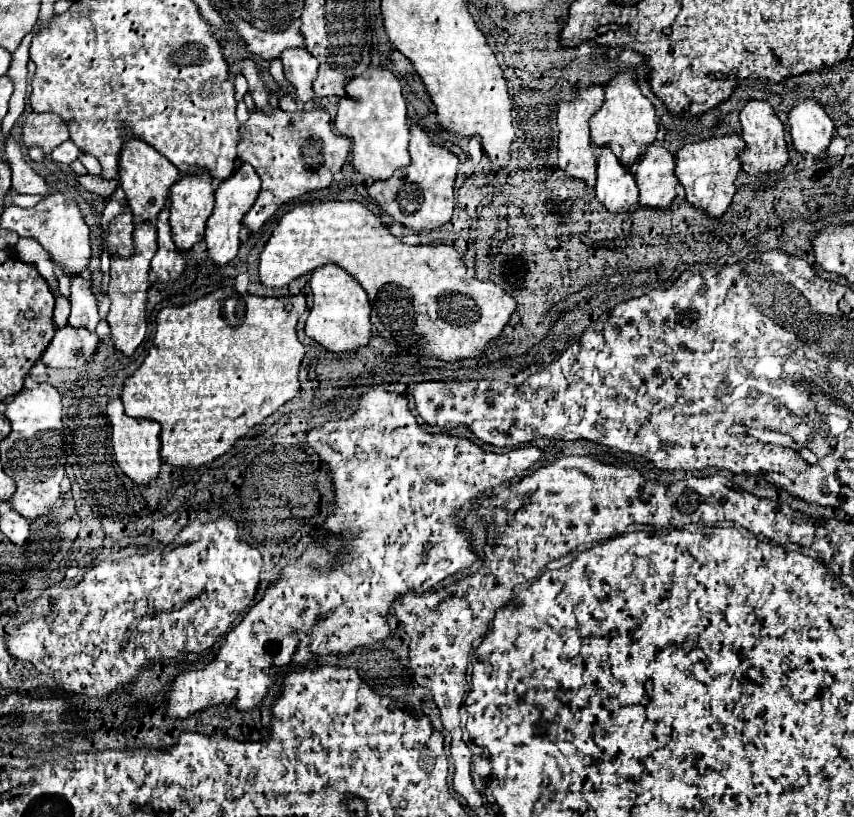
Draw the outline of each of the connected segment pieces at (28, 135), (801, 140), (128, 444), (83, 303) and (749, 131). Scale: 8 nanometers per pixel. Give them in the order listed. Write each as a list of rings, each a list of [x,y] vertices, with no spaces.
[[[28,114],[24,118],[24,130],[22,140],[26,146],[38,144],[44,148],[46,154],[50,154],[58,144],[68,140],[68,128],[60,116],[54,114]]]
[[[814,98],[798,100],[788,114],[792,144],[798,152],[810,152],[814,158],[824,158],[834,136],[834,124],[826,114],[826,106]]]
[[[114,398],[108,402],[108,418],[112,422],[112,446],[114,456],[122,472],[132,478],[136,484],[148,484],[158,476],[162,458],[160,458],[160,424],[154,420],[144,418],[132,418],[124,414],[124,406],[120,398]]]
[[[84,274],[70,276],[70,318],[68,322],[72,326],[84,326],[94,332],[96,324],[100,322],[98,310],[96,310],[96,294],[94,294],[94,284],[92,278],[88,278],[88,290],[84,290],[86,278]]]
[[[746,100],[744,108],[740,110],[740,124],[742,124],[742,138],[746,142],[746,148],[740,160],[742,160],[742,168],[748,174],[774,172],[774,170],[780,170],[788,162],[784,126],[776,118],[772,106],[766,100]]]

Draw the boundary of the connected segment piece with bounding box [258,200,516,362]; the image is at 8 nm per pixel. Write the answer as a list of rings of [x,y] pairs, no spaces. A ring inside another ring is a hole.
[[[304,202],[288,210],[276,224],[276,230],[264,244],[258,260],[260,282],[268,288],[288,286],[294,278],[312,272],[322,264],[338,264],[348,270],[366,290],[372,304],[372,324],[390,344],[430,354],[446,362],[480,356],[488,342],[502,334],[516,300],[510,298],[498,284],[480,282],[466,274],[460,254],[450,246],[410,246],[388,232],[382,220],[360,202]]]

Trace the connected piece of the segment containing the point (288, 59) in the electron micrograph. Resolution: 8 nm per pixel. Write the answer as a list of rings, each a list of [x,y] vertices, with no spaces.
[[[286,48],[280,60],[284,64],[284,76],[296,88],[296,98],[300,102],[314,100],[316,96],[312,92],[312,80],[316,76],[318,60],[306,48]]]

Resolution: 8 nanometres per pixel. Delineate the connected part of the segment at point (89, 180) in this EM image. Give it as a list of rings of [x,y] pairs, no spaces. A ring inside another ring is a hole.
[[[85,174],[77,178],[78,183],[87,191],[102,197],[110,196],[120,182],[116,179],[105,180],[99,175]]]

